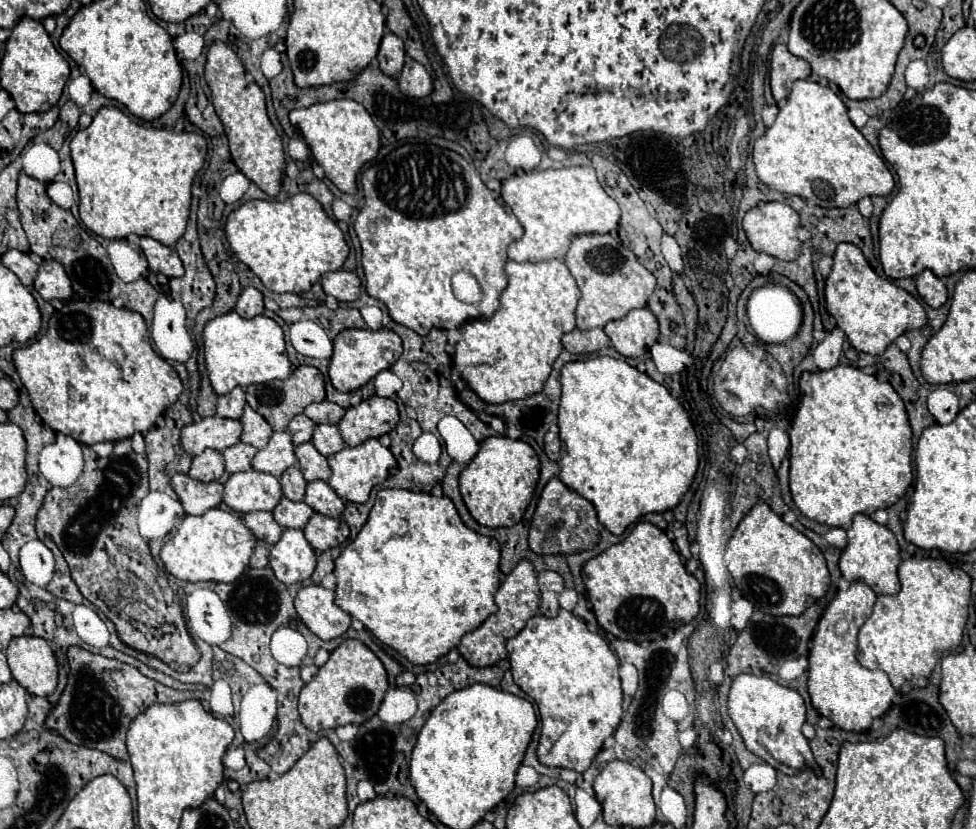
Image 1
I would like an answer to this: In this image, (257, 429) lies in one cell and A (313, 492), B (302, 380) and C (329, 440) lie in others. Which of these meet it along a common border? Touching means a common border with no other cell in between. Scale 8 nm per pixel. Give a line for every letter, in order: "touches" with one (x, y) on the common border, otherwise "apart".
A: apart
B: touches (260, 415)
C: apart

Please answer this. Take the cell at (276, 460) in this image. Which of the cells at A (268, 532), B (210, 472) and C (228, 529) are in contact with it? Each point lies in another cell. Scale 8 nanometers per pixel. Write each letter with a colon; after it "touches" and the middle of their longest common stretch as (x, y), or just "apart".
A: apart
B: apart
C: apart

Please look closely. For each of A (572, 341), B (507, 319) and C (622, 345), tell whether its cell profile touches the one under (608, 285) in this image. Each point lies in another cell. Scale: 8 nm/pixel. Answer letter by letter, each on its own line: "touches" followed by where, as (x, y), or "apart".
A: touches (589, 329)
B: touches (575, 283)
C: touches (624, 315)

